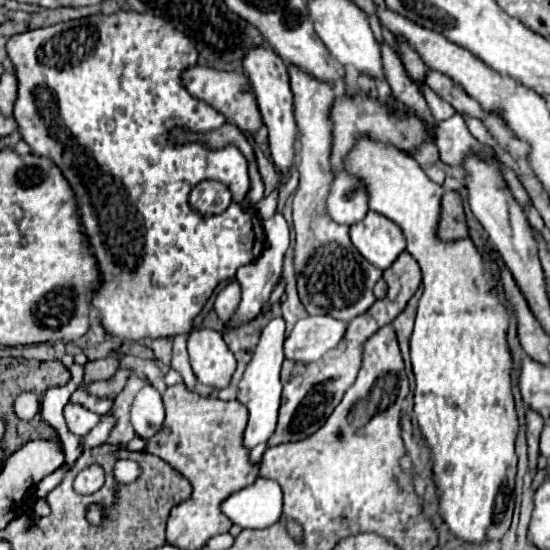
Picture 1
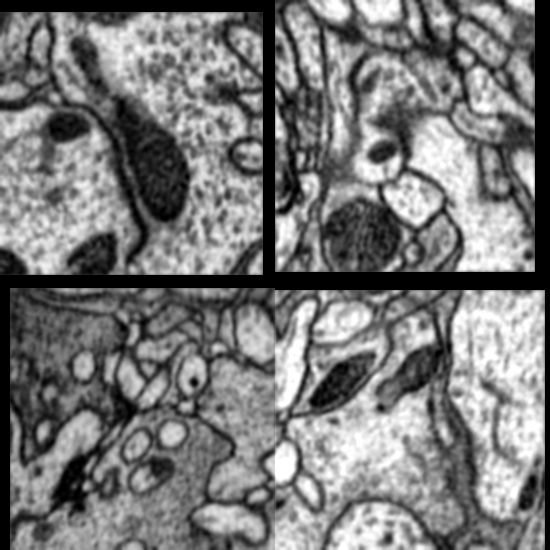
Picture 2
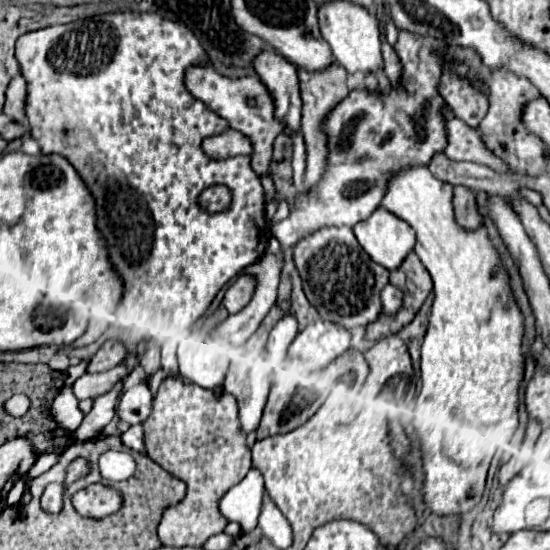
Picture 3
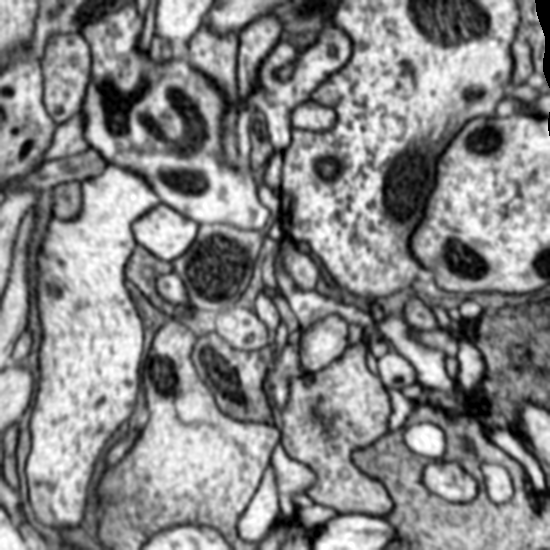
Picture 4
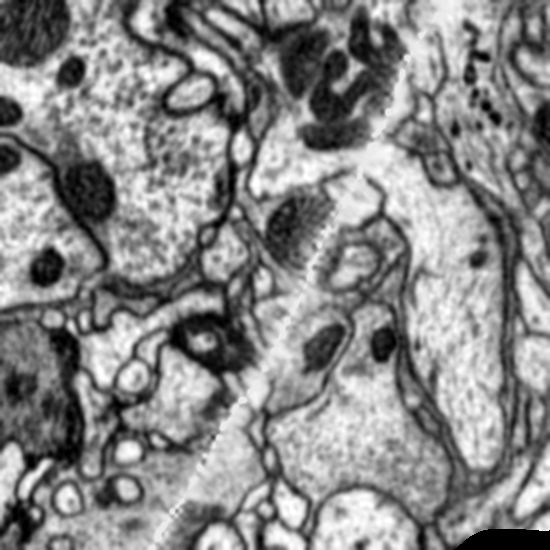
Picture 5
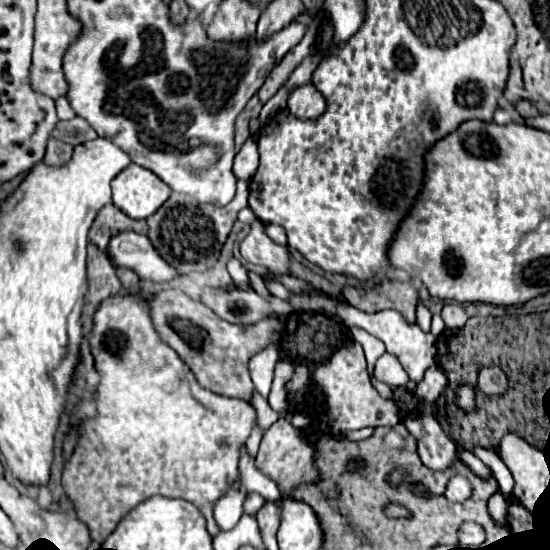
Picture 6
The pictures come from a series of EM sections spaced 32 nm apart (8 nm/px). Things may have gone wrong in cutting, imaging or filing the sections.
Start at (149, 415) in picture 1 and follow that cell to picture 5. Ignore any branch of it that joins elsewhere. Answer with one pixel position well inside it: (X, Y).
(133, 380)

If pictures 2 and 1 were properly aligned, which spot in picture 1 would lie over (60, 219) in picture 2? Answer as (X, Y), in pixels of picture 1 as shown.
(25, 266)

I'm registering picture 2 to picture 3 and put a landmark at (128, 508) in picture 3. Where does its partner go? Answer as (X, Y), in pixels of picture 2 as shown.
(181, 474)

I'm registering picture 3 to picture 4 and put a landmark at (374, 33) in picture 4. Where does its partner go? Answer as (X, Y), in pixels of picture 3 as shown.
(158, 63)

